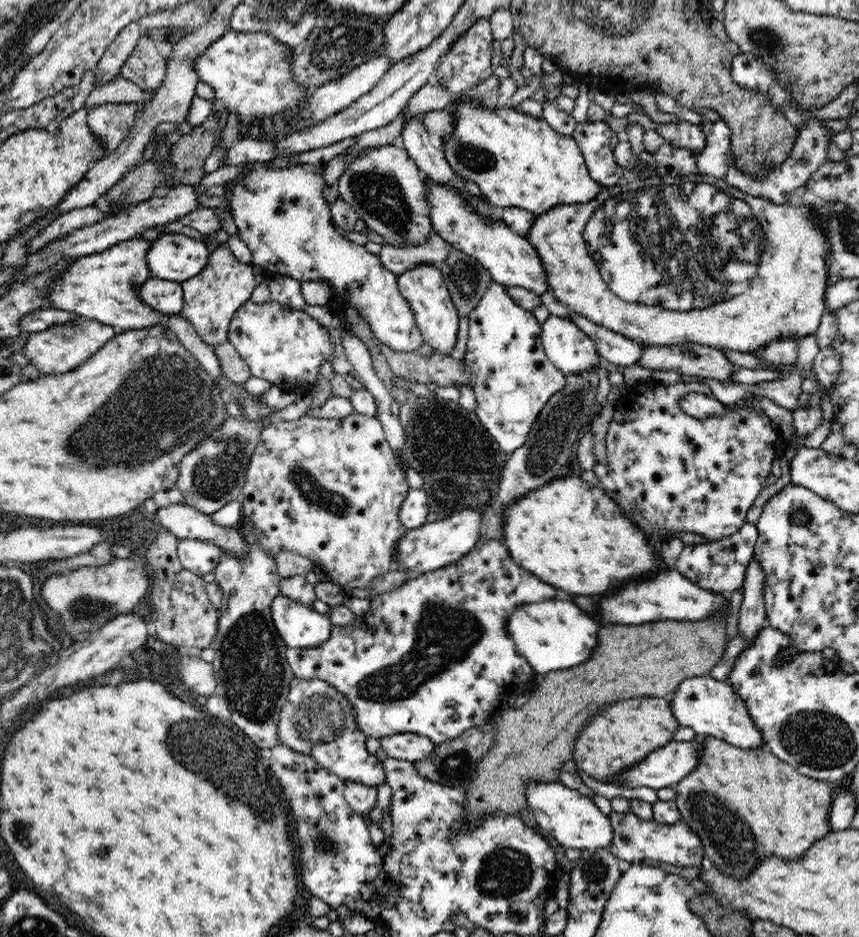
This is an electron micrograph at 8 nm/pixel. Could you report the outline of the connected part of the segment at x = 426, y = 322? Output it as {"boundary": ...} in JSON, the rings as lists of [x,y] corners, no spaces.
{"boundary":[[[418,264],[412,270],[398,275],[397,280],[402,297],[408,301],[408,305],[414,313],[414,320],[420,329],[424,343],[430,345],[436,353],[448,355],[456,345],[460,316],[453,305],[448,287],[438,266]]]}

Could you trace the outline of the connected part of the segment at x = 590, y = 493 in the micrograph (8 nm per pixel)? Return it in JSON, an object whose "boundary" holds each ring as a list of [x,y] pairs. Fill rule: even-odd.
{"boundary":[[[560,476],[557,479],[528,492],[524,498],[516,499],[503,514],[503,543],[507,548],[512,560],[516,561],[524,570],[531,572],[534,576],[537,576],[545,583],[551,584],[560,592],[568,595],[576,596],[588,596],[588,594],[596,594],[596,596],[602,596],[602,594],[608,594],[608,592],[614,592],[618,586],[626,584],[628,580],[632,578],[645,579],[658,572],[660,569],[666,569],[666,565],[662,562],[662,558],[658,557],[654,553],[654,546],[650,544],[650,540],[647,536],[625,515],[625,512],[617,506],[617,504],[608,496],[602,487],[598,485],[591,485],[585,482],[583,479],[574,478],[571,476]]]}

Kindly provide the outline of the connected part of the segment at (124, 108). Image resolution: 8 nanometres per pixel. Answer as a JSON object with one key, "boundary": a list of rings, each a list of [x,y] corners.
{"boundary":[[[104,103],[89,108],[86,123],[92,135],[100,139],[103,156],[108,157],[128,136],[130,128],[134,126],[136,110],[149,103]]]}

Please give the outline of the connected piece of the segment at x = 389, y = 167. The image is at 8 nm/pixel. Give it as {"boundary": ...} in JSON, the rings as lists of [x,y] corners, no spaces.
{"boundary":[[[396,145],[369,148],[354,157],[339,178],[339,193],[368,229],[384,237],[392,246],[424,245],[432,229],[425,176],[407,150]]]}

